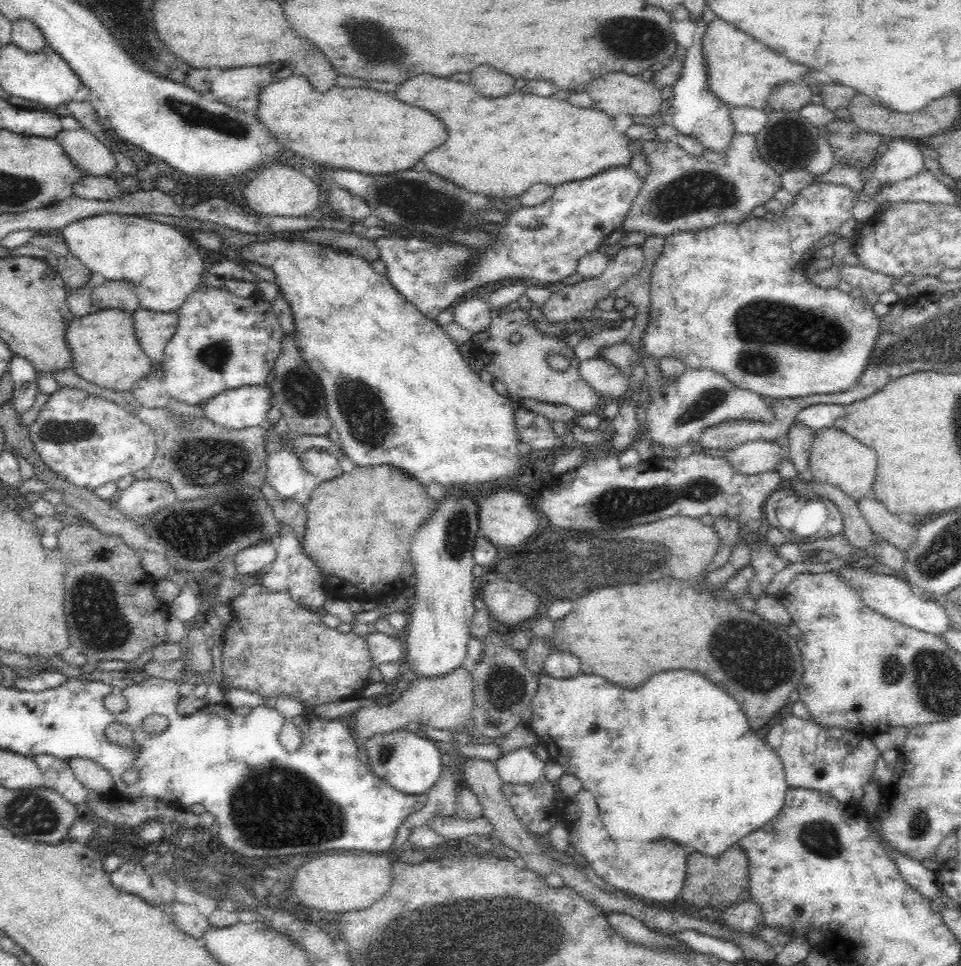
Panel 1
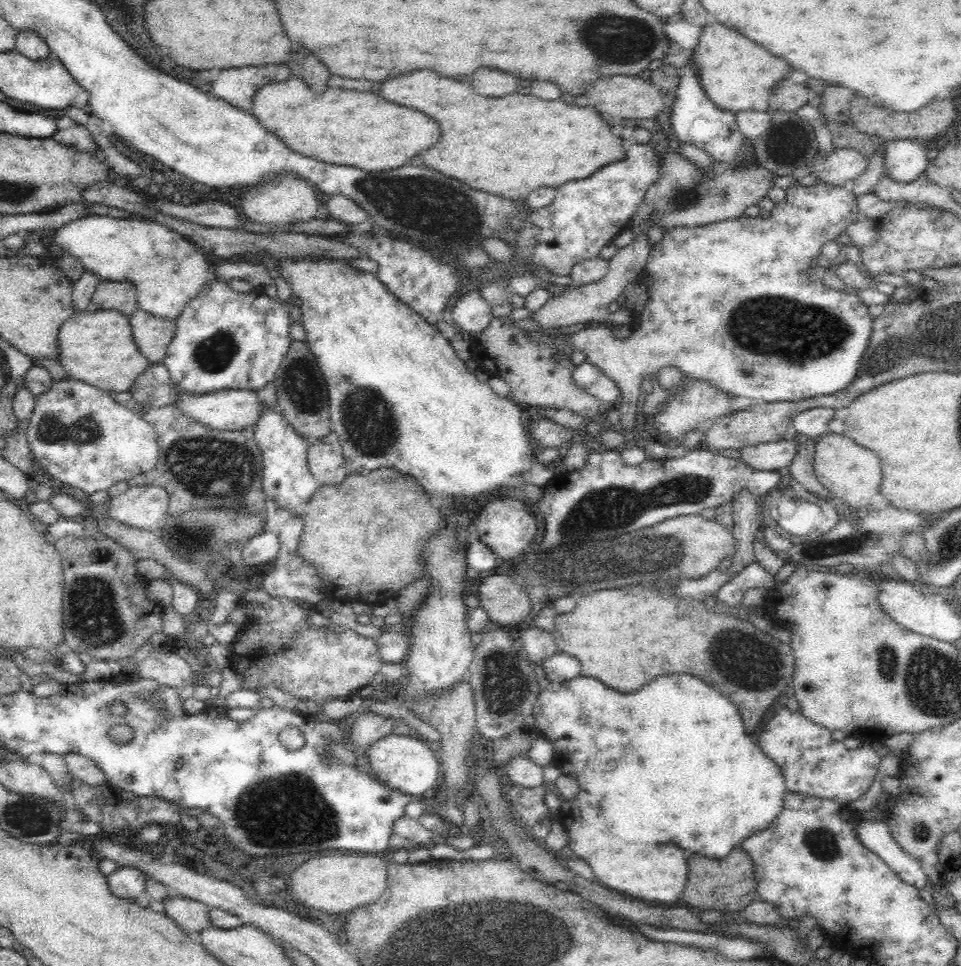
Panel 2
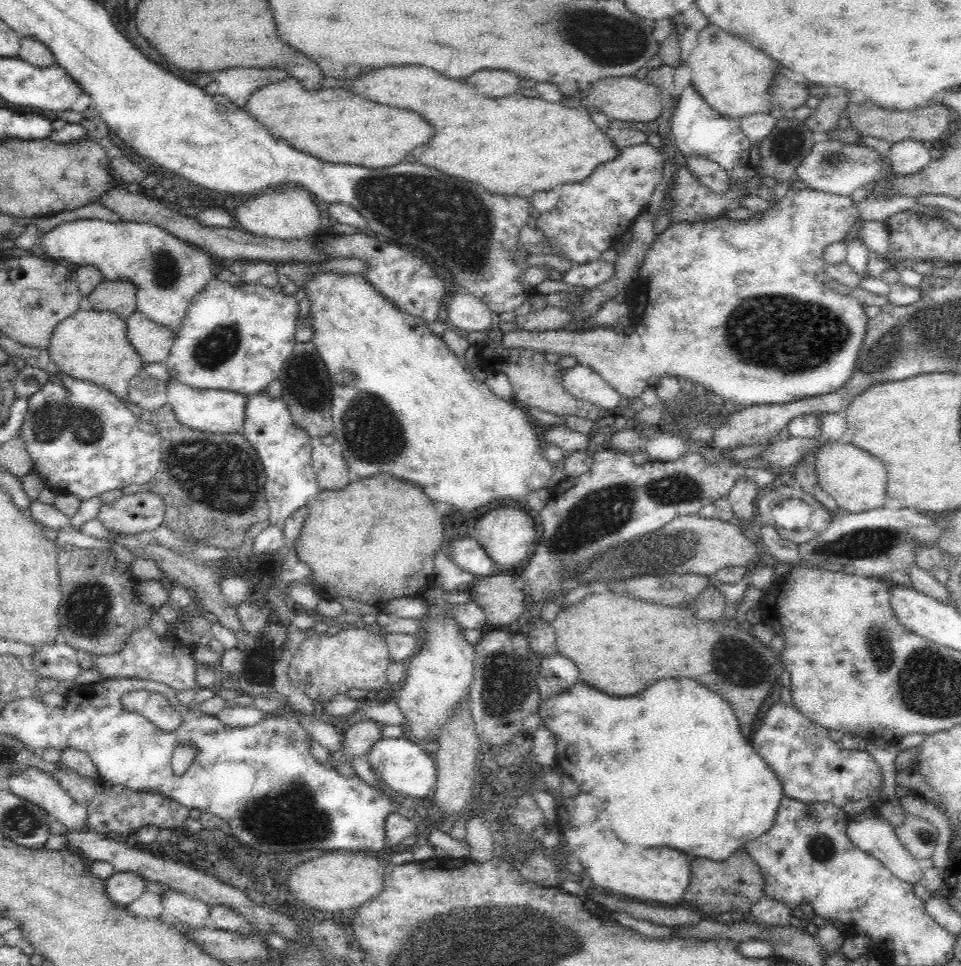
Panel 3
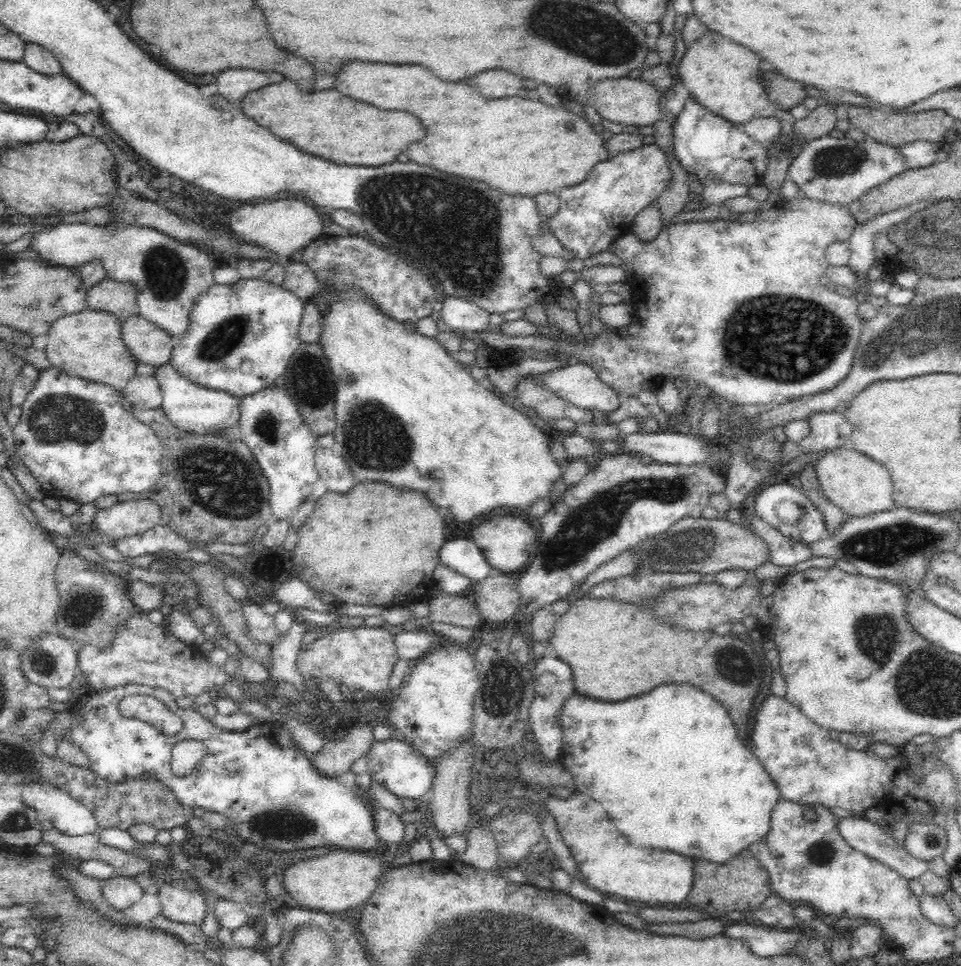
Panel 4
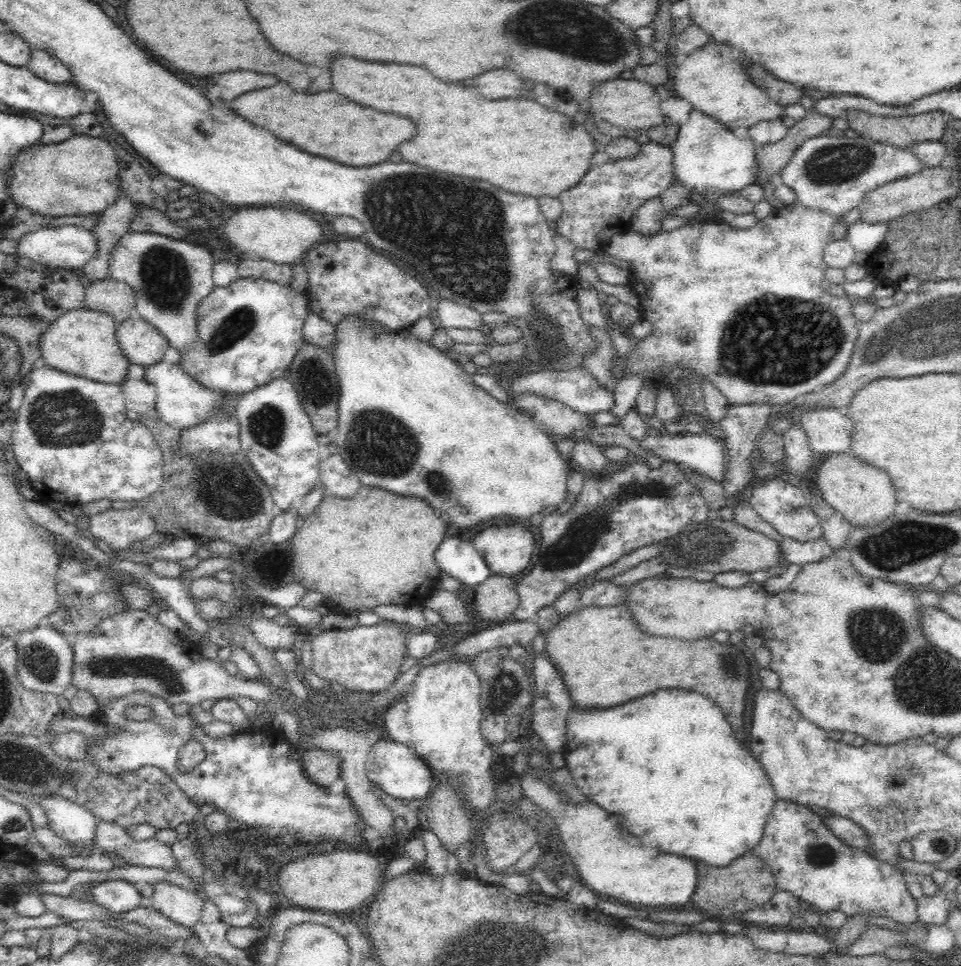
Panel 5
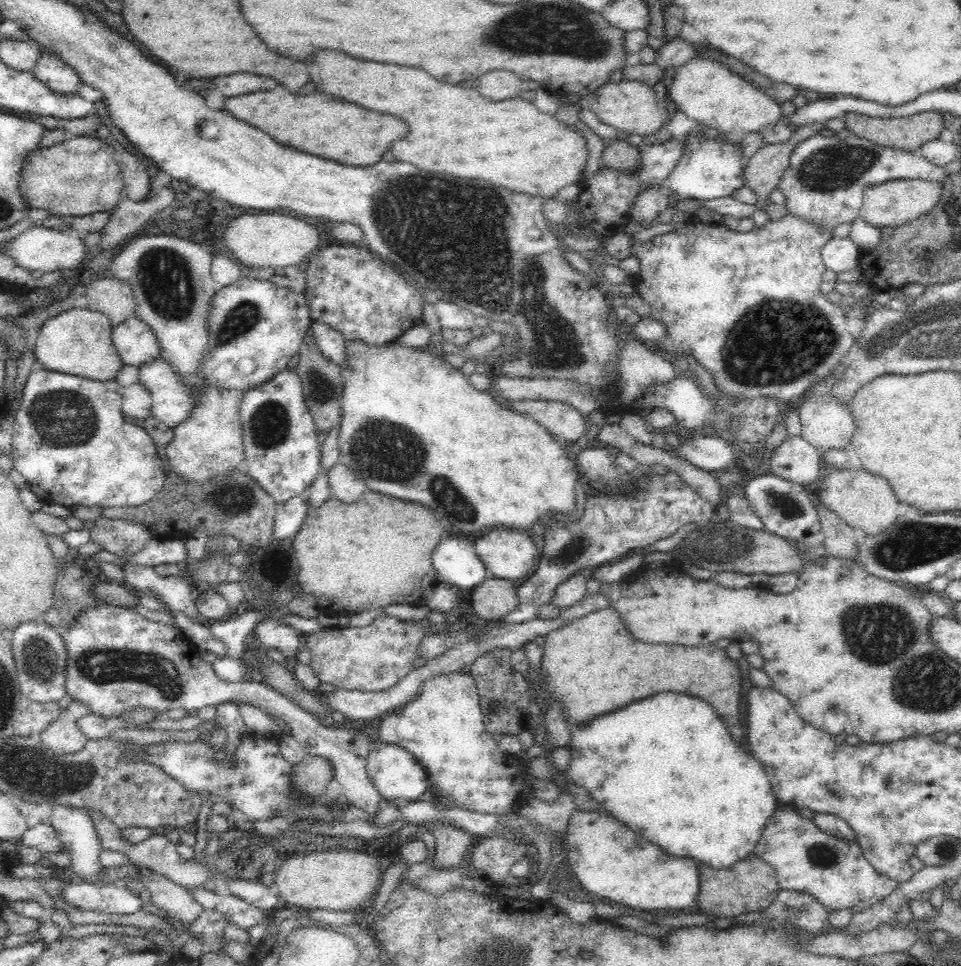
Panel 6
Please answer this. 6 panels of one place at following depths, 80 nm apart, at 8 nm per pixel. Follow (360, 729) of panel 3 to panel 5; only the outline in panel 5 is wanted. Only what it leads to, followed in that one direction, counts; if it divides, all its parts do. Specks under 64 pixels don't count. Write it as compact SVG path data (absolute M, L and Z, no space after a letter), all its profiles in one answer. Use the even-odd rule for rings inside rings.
M307 750L301 756L304 775L320 787L328 787L330 793L345 790L340 780L340 757L332 751Z

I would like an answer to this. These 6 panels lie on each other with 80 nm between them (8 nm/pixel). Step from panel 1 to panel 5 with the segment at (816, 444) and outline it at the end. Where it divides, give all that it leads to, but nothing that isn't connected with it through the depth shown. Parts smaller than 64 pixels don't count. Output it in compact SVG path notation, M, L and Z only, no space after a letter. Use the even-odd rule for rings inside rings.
M851 451L823 456L814 474L822 498L854 527L875 527L894 516L897 504L894 485L884 470L861 462Z

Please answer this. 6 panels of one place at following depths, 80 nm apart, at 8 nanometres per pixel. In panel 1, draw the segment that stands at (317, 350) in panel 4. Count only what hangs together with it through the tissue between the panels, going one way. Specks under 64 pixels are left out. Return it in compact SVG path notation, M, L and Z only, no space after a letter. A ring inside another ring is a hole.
M290 334L283 338L283 349L275 362L274 378L271 382L272 401L282 412L282 424L293 435L326 436L331 430L325 392L314 371L300 354L296 340Z

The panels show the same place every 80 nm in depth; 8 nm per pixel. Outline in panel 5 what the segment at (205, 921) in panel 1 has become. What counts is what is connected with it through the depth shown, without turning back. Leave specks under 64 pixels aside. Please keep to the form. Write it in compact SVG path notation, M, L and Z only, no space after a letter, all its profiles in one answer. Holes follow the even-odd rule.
M168 882L154 883L153 889L151 906L183 928L193 930L200 921L204 900L197 894Z

